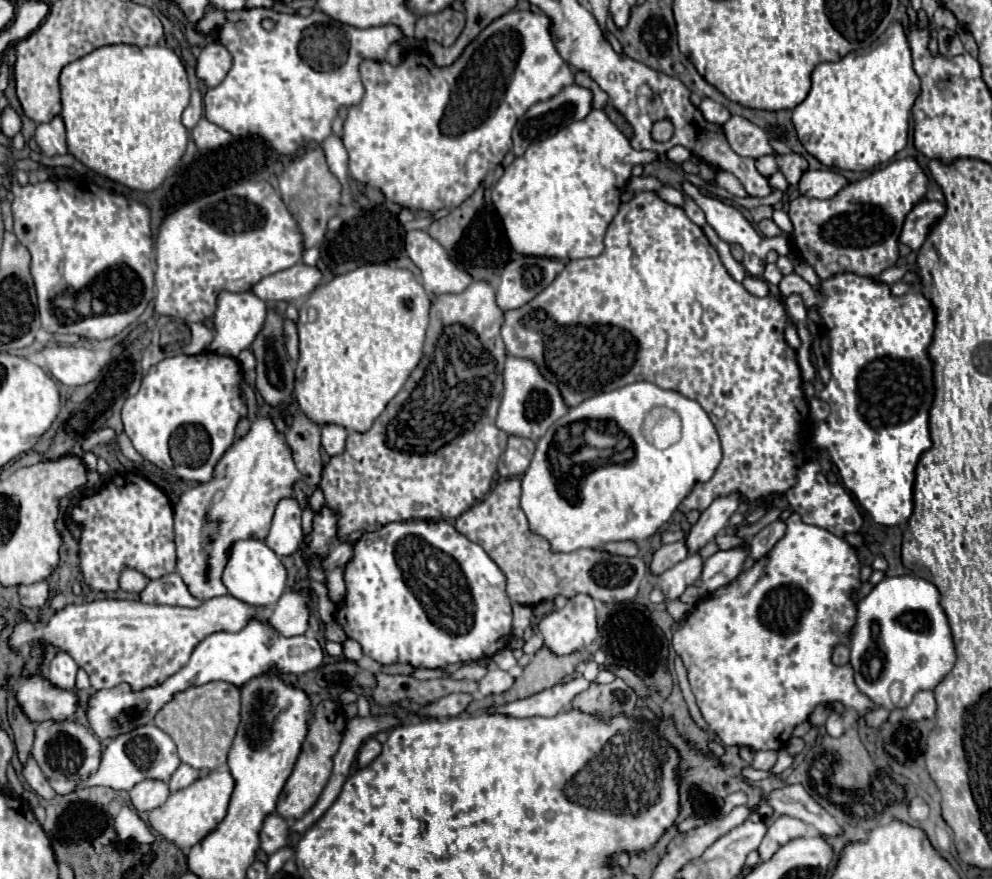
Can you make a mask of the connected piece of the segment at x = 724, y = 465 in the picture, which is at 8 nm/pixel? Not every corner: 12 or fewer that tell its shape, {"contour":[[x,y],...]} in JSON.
{"contour":[[654,192],[504,312],[578,406],[638,380],[722,442],[684,514],[782,494],[810,424],[780,300]]}

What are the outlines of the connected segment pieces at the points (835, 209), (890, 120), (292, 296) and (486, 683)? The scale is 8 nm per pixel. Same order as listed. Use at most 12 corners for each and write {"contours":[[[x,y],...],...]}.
{"contours":[[[916,158],[790,202],[792,248],[820,278],[880,276],[926,198]],[[900,22],[818,64],[792,122],[824,166],[908,142],[920,78]],[[300,262],[262,278],[252,292],[264,302],[294,302],[320,282]],[[492,666],[478,684],[484,696],[514,686],[514,676]]]}

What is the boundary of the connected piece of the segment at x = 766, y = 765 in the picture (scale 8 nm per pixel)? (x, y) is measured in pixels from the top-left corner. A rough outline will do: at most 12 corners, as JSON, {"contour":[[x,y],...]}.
{"contour":[[756,752],[750,766],[770,770],[776,764],[778,752]]}

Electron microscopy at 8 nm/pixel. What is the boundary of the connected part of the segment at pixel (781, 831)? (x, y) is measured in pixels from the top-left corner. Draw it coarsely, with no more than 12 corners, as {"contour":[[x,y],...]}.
{"contour":[[780,816],[758,848],[762,862],[782,844],[810,834],[808,824]]}

